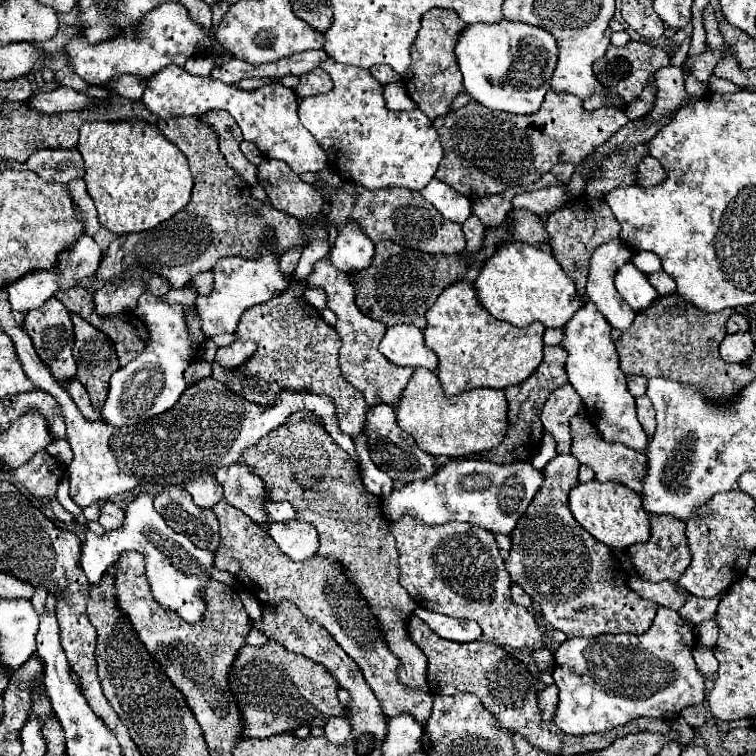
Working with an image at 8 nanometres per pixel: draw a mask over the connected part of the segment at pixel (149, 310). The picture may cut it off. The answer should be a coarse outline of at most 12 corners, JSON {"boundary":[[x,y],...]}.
{"boundary":[[142,294],[150,340],[114,372],[100,410],[132,426],[186,390],[192,342],[180,306]]}

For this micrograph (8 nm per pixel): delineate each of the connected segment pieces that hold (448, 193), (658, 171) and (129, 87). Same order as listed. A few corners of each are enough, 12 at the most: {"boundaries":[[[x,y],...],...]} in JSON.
{"boundaries":[[[432,180],[420,196],[444,218],[464,222],[470,200],[440,180]],[[644,156],[636,166],[636,184],[662,182],[664,168],[654,156]],[[120,76],[108,84],[116,94],[140,100],[146,82]]]}

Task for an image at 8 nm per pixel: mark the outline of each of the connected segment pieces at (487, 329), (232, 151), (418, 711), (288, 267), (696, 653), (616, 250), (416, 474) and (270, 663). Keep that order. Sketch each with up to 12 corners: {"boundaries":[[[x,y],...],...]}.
{"boundaries":[[[472,282],[426,312],[446,396],[508,388],[542,362],[542,322],[492,318]],[[226,110],[202,116],[216,130],[220,152],[250,186],[256,166],[240,150],[242,134]],[[224,500],[214,566],[288,600],[360,666],[386,720],[422,726],[432,694],[398,682],[366,602],[336,562],[292,562]],[[302,248],[288,250],[278,260],[280,272],[290,276],[296,270]],[[710,648],[692,650],[704,678],[716,674],[718,662]],[[620,240],[598,246],[586,296],[622,332],[636,314],[612,278],[632,250]],[[394,406],[366,410],[372,462],[394,482],[426,480],[434,456],[398,428]],[[270,640],[230,688],[246,738],[346,718],[338,682]]]}

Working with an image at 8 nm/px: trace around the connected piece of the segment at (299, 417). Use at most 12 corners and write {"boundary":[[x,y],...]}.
{"boundary":[[308,410],[290,414],[286,422],[312,422],[324,428],[324,422]]}

